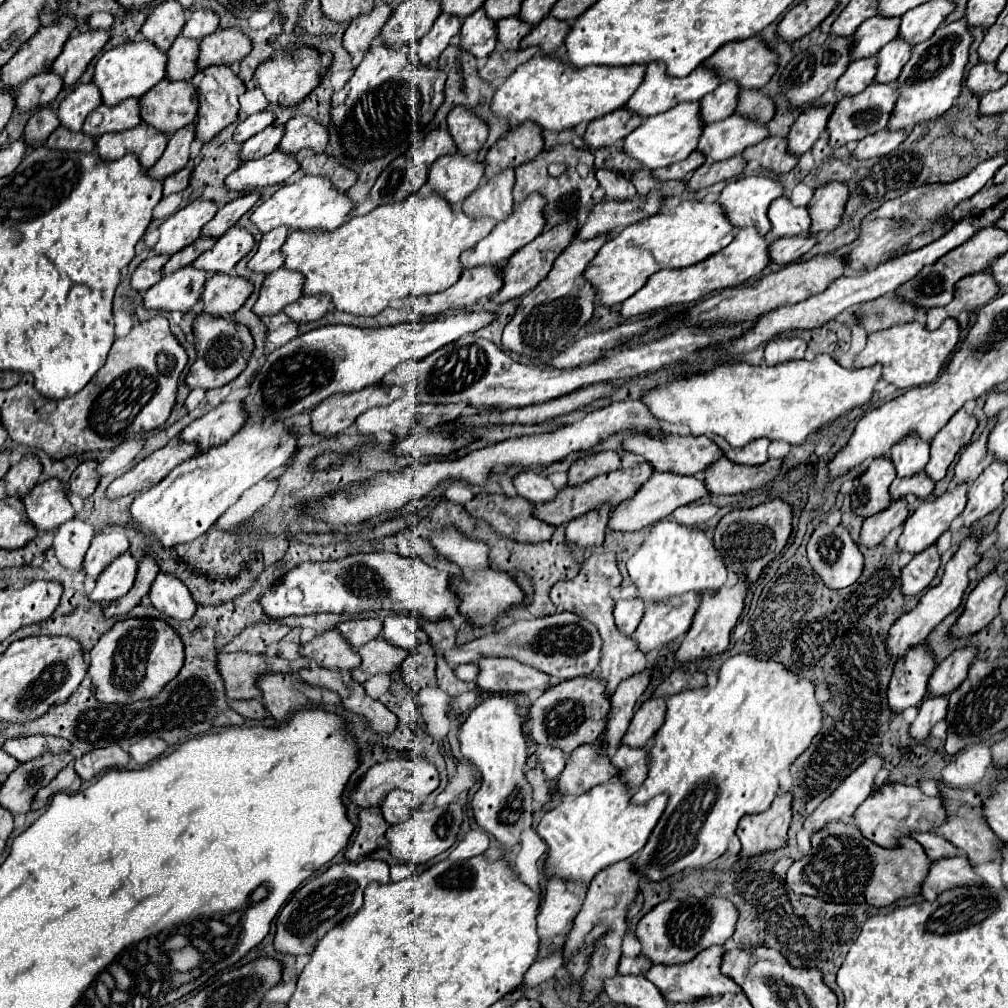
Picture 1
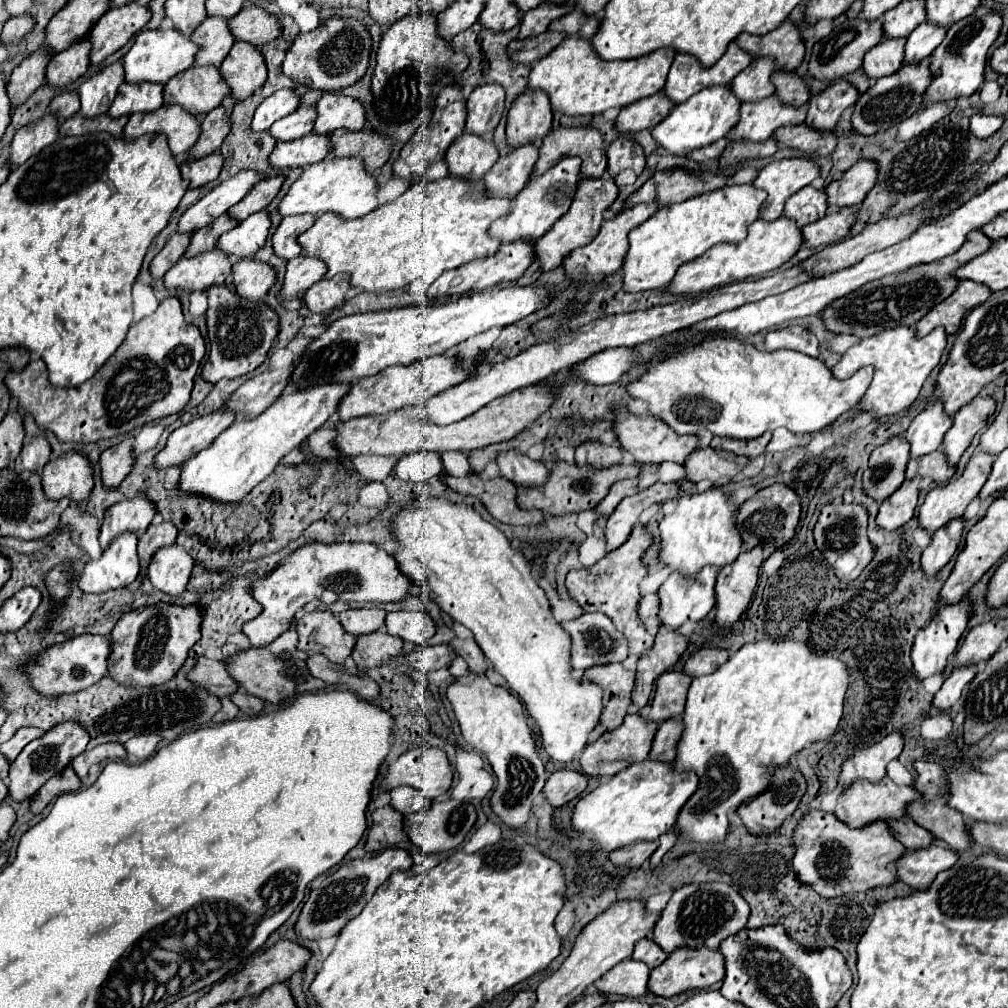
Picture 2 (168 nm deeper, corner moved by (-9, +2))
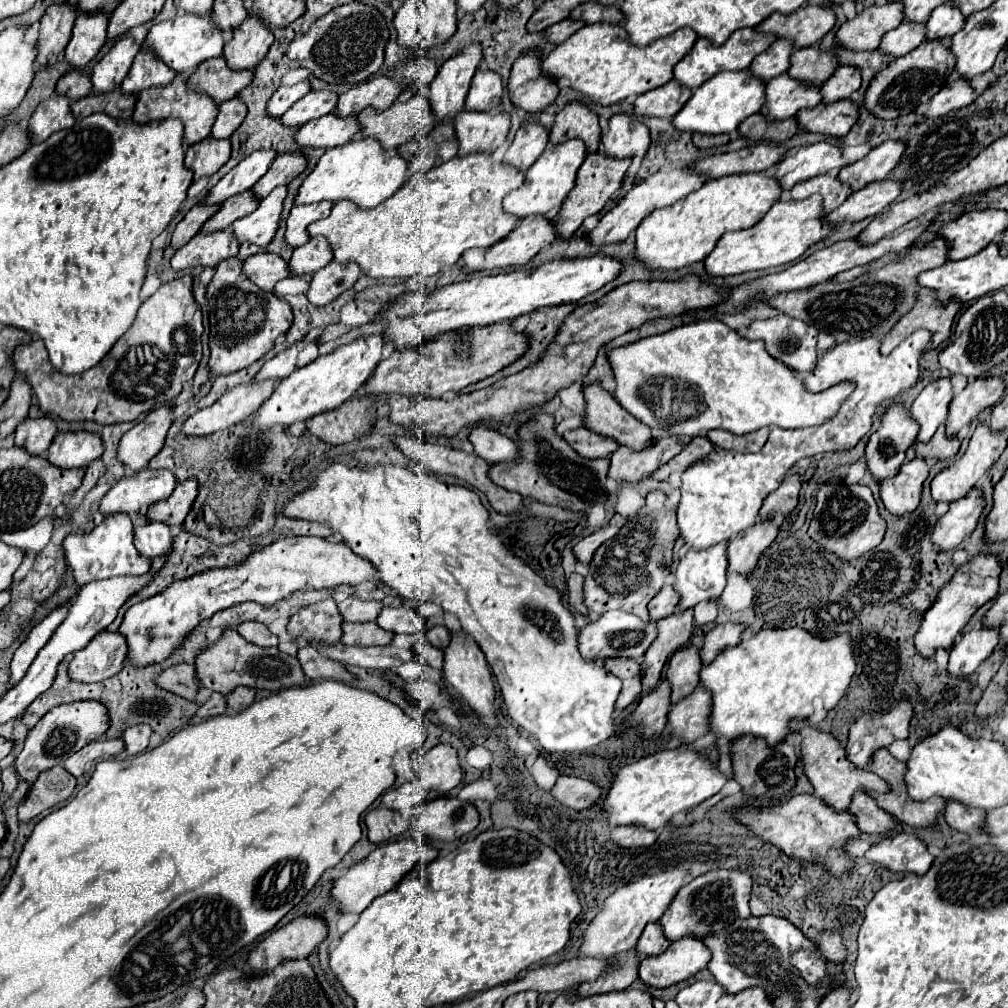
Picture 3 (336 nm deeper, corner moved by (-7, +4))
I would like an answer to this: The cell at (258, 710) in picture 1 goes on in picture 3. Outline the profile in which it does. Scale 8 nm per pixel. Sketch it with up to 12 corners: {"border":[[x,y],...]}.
{"border":[[235,688],[227,694],[231,712],[241,712],[255,700],[253,688]]}

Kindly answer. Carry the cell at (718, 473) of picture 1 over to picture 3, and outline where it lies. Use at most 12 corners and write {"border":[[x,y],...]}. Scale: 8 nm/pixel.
{"border":[[695,436],[687,448],[651,474],[669,480],[671,472],[685,472],[709,458],[715,446],[705,436]]}

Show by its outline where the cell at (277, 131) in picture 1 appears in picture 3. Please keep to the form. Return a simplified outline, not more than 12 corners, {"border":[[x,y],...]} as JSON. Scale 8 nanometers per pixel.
{"border":[[311,90],[297,100],[281,124],[299,128],[335,108],[337,94]]}

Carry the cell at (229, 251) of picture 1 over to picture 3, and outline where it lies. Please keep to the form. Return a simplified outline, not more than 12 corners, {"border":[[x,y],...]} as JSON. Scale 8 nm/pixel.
{"border":[[287,186],[231,224],[239,242],[265,248],[277,232]]}

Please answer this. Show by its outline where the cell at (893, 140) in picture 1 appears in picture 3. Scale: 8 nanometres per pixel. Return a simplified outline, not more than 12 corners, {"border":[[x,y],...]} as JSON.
{"border":[[949,76],[929,100],[925,118],[941,118],[973,102],[967,80]]}

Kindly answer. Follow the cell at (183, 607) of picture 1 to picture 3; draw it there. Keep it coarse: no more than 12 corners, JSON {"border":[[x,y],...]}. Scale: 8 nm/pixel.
{"border":[[161,522],[135,530],[135,548],[151,560],[173,550]]}

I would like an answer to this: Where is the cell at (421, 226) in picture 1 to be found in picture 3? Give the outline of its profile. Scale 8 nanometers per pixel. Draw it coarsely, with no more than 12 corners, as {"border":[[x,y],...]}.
{"border":[[491,156],[415,174],[309,224],[369,278],[433,276],[515,228]]}

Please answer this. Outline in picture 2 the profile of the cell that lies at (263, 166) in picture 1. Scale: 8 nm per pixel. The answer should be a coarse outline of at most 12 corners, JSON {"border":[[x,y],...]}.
{"border":[[325,134],[279,142],[271,154],[277,168],[305,168],[333,150]]}

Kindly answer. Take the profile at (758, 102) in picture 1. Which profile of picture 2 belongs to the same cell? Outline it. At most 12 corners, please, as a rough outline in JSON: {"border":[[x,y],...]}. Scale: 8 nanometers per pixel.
{"border":[[775,70],[775,94],[803,106],[811,88],[797,72]]}

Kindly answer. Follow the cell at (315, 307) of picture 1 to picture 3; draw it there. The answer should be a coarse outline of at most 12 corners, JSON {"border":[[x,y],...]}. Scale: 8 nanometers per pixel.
{"border":[[329,262],[313,274],[307,300],[327,306],[357,282],[357,264]]}

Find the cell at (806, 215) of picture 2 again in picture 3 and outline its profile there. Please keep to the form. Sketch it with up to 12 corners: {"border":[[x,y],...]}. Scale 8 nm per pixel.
{"border":[[829,174],[795,184],[789,194],[805,200],[823,196],[831,212],[847,200],[851,188]]}

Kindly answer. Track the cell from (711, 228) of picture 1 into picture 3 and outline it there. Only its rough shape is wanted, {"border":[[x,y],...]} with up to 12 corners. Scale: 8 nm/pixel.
{"border":[[767,172],[707,180],[641,220],[651,272],[703,262],[751,228],[781,188]]}

